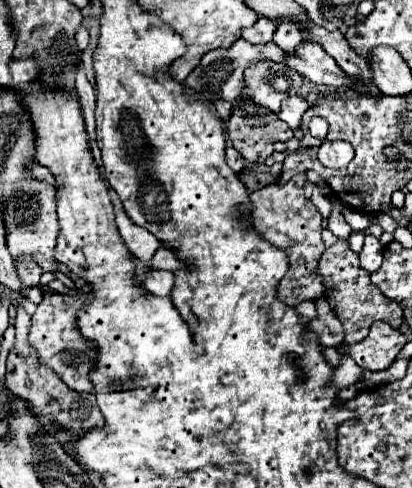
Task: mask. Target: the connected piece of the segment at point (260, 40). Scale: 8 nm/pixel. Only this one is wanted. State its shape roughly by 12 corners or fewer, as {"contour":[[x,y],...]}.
{"contour":[[261,17],[243,29],[241,39],[253,45],[271,41],[277,25]]}

